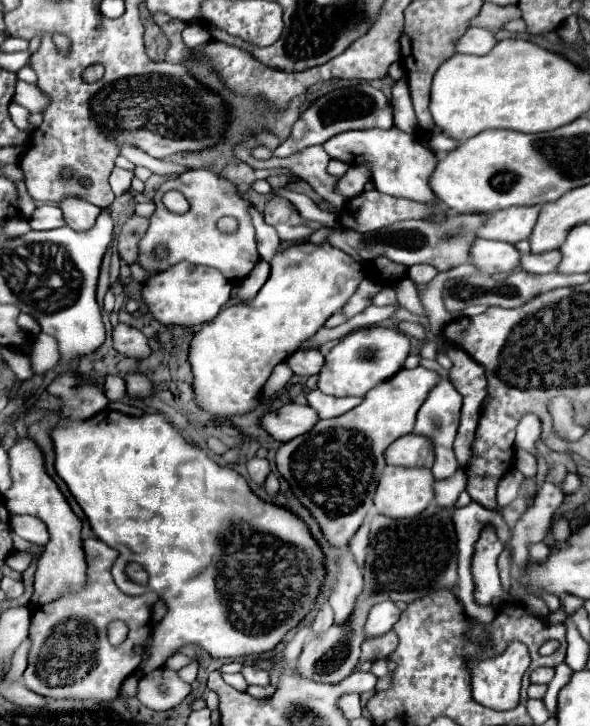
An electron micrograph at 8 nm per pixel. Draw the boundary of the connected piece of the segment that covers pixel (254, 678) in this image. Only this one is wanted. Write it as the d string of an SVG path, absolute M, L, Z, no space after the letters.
M245 664L243 670L241 670L241 674L245 676L247 684L255 684L255 686L269 686L269 672L265 672L265 670L257 670L257 668Z

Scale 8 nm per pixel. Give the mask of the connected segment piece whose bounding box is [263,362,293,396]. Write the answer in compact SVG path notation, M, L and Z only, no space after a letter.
M287 362L277 364L277 366L273 368L273 374L269 376L269 380L265 382L263 394L265 394L265 396L273 396L273 394L277 394L279 390L283 390L283 388L287 386L287 382L289 382L291 376L293 376L293 372L291 372L291 368L287 366Z

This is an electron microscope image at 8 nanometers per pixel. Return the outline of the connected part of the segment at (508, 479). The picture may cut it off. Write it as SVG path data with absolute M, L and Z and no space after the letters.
M513 470L511 474L507 474L501 482L499 482L499 492L497 492L497 508L495 512L503 512L503 508L507 504L511 504L519 492L519 486L523 482L523 474L519 470Z

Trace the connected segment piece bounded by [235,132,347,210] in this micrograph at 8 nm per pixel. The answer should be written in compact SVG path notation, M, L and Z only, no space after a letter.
M261 132L261 134L257 134L255 138L251 138L251 140L247 140L247 142L243 142L243 144L239 144L237 148L235 148L235 154L237 154L237 158L241 160L241 162L245 162L245 164L249 164L249 166L253 166L253 168L289 168L295 176L299 176L301 180L305 180L323 200L327 200L327 202L331 202L333 206L335 206L335 210L341 210L343 206L345 206L345 202L347 202L347 198L345 196L341 196L335 188L337 188L337 182L339 182L339 178L337 176L333 176L333 174L329 174L327 172L327 162L329 162L329 156L325 154L325 150L321 148L321 146L313 146L313 148L307 148L305 152L297 152L297 154L291 154L289 158L267 158L267 160L257 160L257 158L253 158L251 156L251 150L255 148L255 146L265 146L265 148L269 148L269 150L273 150L275 146L277 146L277 138L273 136L273 134L269 134L269 132Z

